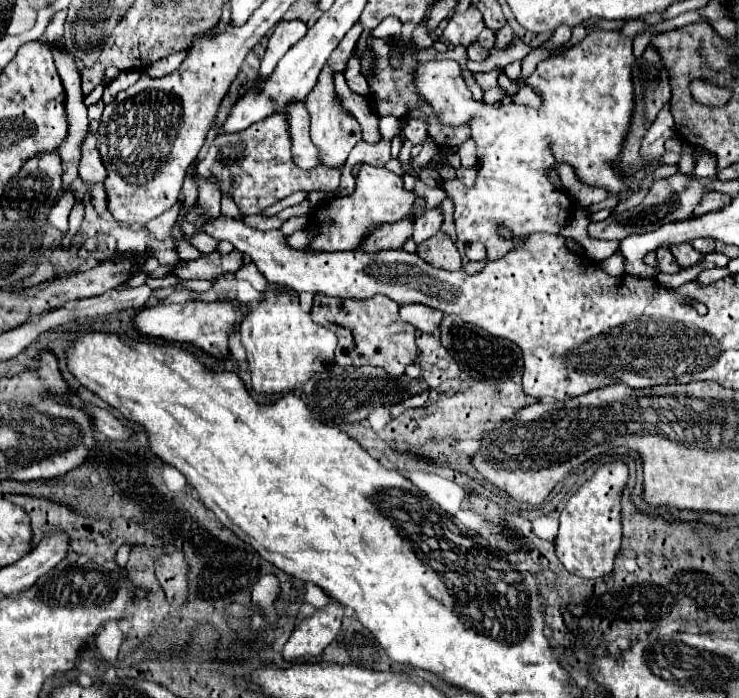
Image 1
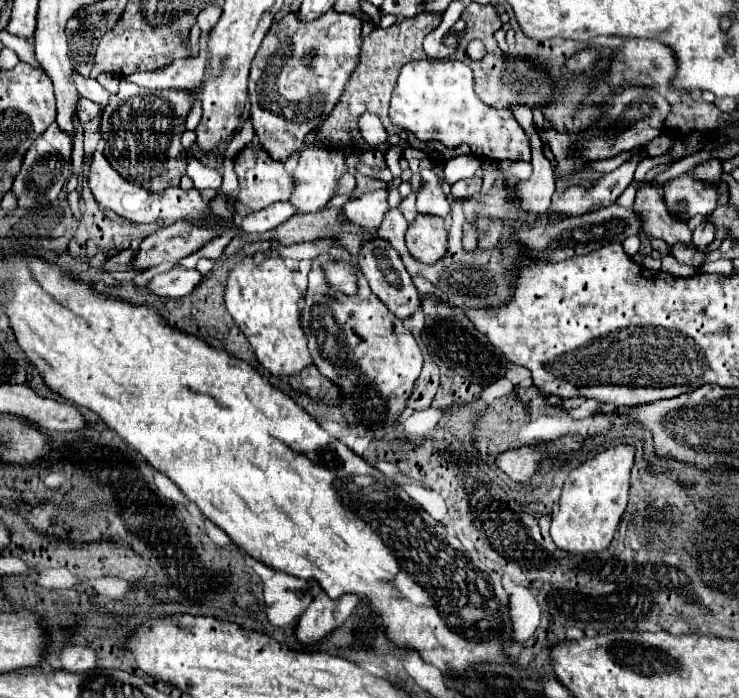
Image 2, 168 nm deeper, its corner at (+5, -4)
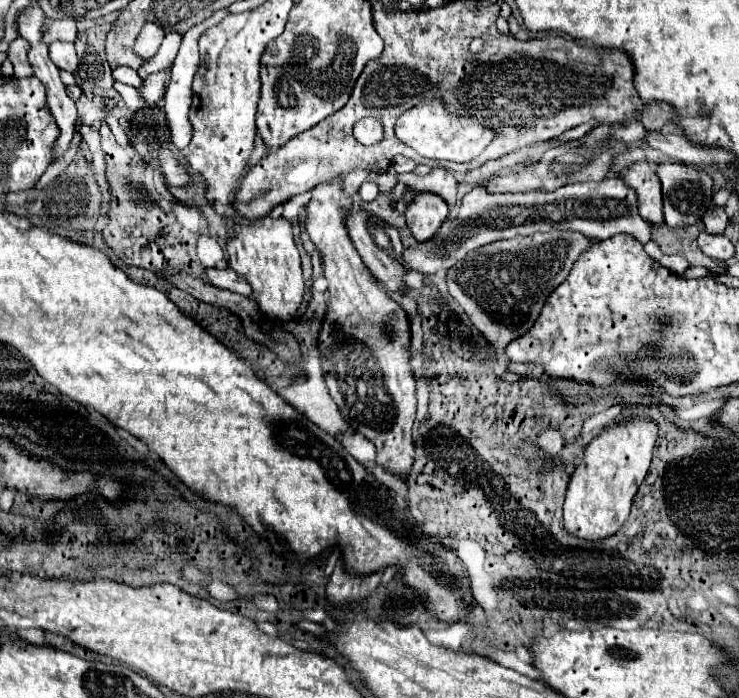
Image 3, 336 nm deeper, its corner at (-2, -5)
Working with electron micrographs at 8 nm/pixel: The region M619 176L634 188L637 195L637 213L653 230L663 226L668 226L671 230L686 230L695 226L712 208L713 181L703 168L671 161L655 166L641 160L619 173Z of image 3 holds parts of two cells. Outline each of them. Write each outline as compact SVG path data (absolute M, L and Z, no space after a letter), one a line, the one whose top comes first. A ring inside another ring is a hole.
M636 161L620 177L634 188L637 195L637 213L647 221L653 230L665 226L663 210L663 191L656 166L648 161Z
M663 162L656 165L656 170L663 191L665 226L671 230L686 230L695 226L712 208L712 177L703 168L680 162Z

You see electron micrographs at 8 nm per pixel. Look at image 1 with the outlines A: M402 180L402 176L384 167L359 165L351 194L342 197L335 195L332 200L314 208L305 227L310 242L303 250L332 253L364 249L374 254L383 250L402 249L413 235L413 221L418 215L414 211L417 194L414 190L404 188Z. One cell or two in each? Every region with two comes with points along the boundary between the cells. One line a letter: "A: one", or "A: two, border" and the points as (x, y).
A: two, border (412, 221), (407, 218), (393, 223), (378, 225), (363, 240), (361, 248)

